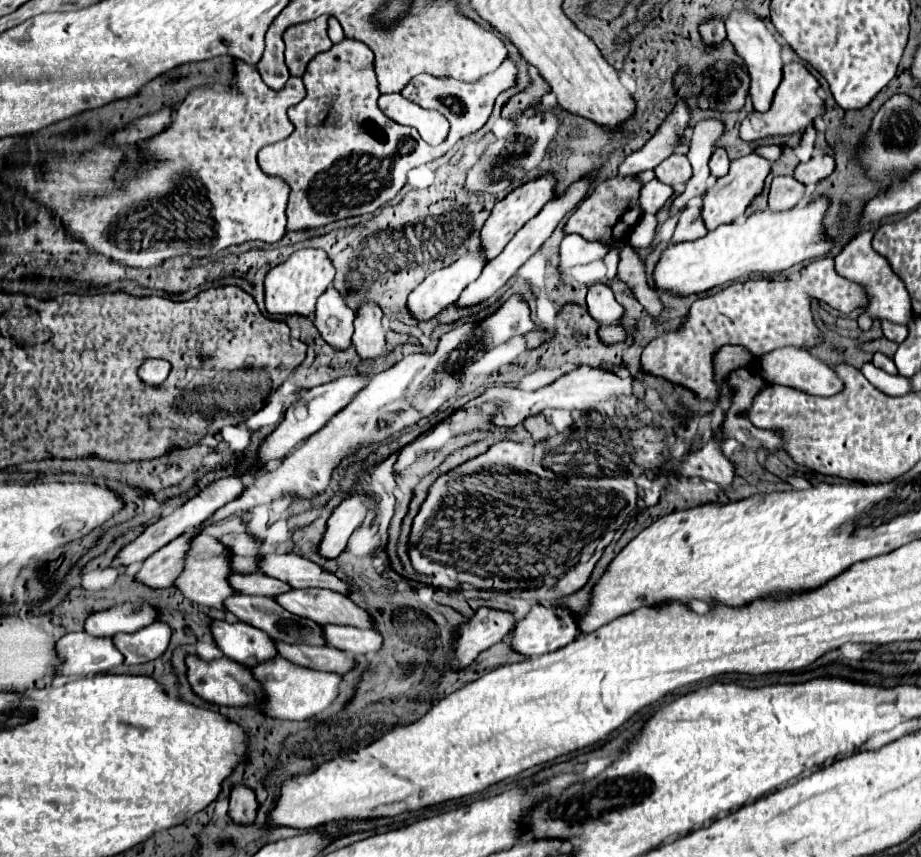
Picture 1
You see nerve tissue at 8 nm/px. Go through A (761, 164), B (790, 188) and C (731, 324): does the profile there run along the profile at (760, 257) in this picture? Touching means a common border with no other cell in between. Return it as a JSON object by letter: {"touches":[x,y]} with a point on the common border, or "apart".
{"A":{"touches":[723,224]},"B":{"touches":[784,209]},"C":{"touches":[813,260]}}

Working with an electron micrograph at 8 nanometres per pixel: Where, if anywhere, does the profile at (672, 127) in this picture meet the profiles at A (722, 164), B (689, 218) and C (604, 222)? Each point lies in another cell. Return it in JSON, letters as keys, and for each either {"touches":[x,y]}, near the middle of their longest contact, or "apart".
{"A":"apart","B":"apart","C":{"touches":[626,175]}}

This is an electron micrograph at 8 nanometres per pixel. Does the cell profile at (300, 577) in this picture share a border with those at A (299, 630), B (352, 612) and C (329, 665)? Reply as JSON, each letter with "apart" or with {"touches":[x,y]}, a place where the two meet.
{"A":"apart","B":{"touches":[320,587]},"C":"apart"}

